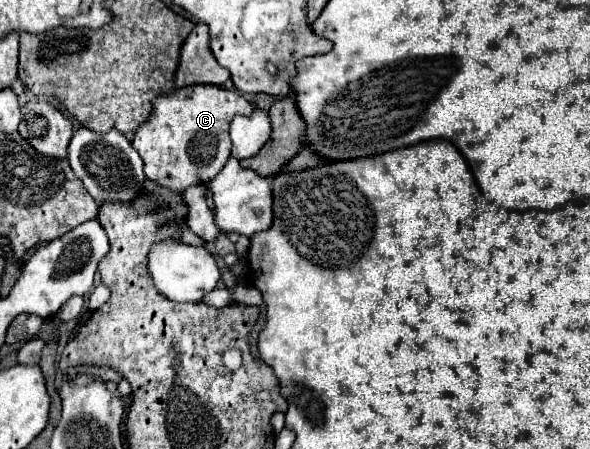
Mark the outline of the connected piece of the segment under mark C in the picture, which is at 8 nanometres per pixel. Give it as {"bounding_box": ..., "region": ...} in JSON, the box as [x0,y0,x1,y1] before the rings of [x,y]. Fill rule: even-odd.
{"bounding_box":[132,85,252,191],"region":[[[212,85],[182,87],[158,97],[154,101],[154,113],[140,125],[132,141],[144,161],[146,177],[174,191],[184,191],[190,185],[202,185],[214,179],[230,157],[230,121],[238,113],[252,113],[252,109],[252,103],[238,91]]]}

